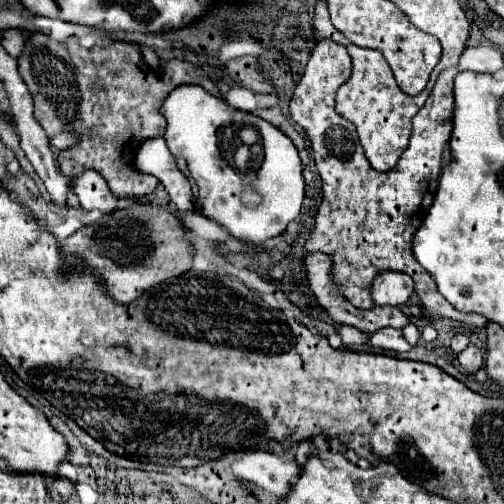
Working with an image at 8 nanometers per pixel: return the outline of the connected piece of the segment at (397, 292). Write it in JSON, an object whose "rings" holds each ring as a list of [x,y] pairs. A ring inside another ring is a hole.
{"rings":[[[384,270],[374,276],[368,290],[378,306],[402,306],[412,294],[412,278],[402,272]]]}

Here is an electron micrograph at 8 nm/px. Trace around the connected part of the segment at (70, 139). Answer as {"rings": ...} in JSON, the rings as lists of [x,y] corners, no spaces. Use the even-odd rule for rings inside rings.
{"rings":[[[60,132],[60,134],[54,136],[50,142],[52,142],[52,146],[58,148],[58,150],[68,150],[68,148],[72,148],[72,146],[76,146],[76,144],[80,142],[80,136],[74,134],[74,132]]]}

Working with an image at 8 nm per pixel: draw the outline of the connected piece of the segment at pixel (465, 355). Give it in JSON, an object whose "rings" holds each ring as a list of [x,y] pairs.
{"rings":[[[468,344],[460,354],[458,354],[458,362],[460,366],[468,372],[468,374],[474,374],[478,368],[482,368],[484,364],[484,352],[474,346],[474,344]]]}

